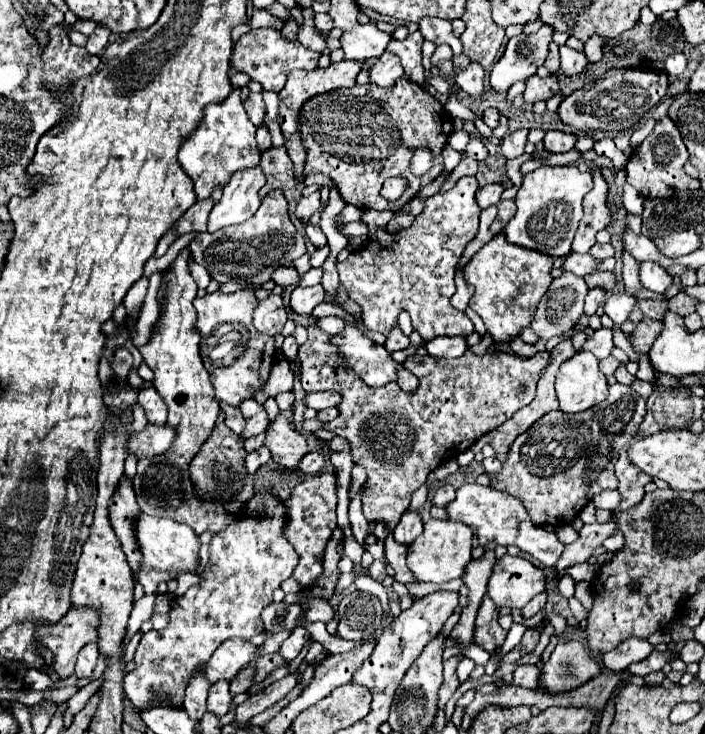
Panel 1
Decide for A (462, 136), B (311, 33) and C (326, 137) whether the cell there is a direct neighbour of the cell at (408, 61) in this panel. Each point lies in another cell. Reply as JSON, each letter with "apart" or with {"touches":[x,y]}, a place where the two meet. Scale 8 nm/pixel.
{"A":"apart","B":"apart","C":{"touches":[414,81]}}

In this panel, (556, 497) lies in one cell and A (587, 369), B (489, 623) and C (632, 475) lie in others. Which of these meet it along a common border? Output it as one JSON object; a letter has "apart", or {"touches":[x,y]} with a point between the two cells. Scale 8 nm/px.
{"A":{"touches":[587,408]},"B":"apart","C":{"touches":[615,476]}}

